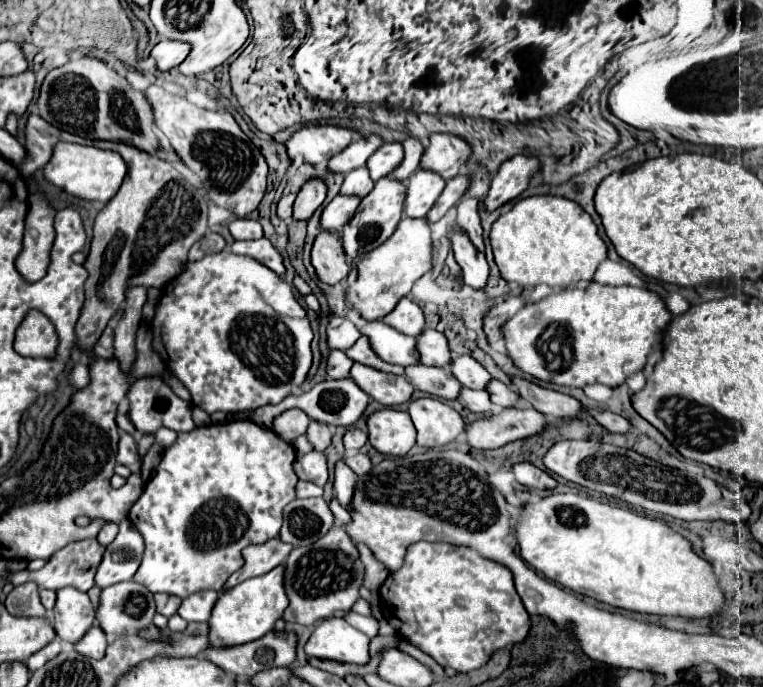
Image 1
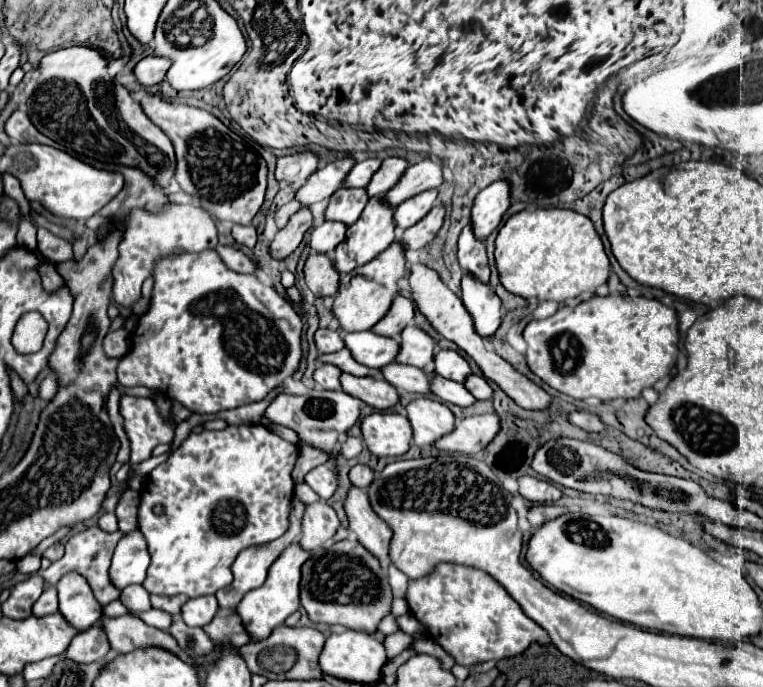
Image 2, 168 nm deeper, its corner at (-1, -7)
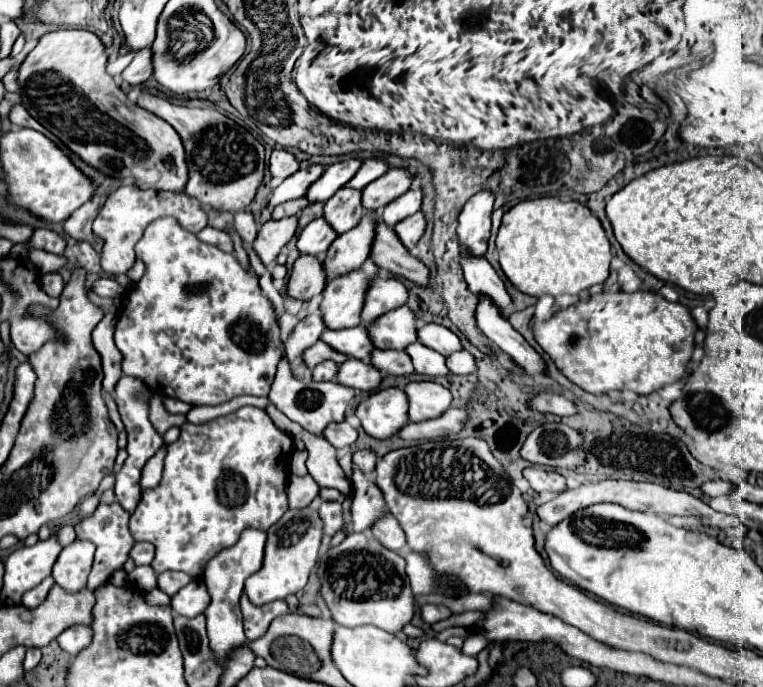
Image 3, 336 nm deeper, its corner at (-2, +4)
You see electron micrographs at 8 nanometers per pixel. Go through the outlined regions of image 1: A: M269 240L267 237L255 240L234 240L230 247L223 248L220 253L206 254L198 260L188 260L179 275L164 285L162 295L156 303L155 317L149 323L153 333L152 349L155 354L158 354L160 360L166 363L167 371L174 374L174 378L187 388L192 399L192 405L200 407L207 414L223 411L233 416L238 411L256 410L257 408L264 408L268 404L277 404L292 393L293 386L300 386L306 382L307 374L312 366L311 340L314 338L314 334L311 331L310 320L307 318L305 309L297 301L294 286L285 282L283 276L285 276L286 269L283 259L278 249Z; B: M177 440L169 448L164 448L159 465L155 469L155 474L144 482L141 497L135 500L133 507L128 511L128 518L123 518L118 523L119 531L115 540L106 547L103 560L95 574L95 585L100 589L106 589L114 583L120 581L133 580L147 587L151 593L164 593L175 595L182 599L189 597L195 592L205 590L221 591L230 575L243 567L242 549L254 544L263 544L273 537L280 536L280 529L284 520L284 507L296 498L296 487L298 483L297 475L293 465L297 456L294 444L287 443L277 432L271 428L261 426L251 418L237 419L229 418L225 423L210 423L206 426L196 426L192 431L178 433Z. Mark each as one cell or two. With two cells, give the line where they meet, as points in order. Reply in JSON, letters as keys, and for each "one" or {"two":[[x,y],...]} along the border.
{"A":{"two":[[227,248],[234,254],[245,255],[258,260],[282,277]]},"B":{"two":[[128,517],[144,543],[142,559],[132,579]]}}

